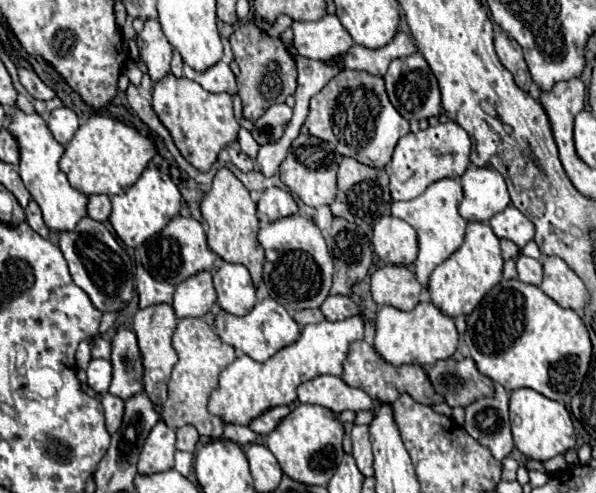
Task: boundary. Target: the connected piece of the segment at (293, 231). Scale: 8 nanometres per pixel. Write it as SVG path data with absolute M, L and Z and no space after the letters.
M296 213L268 223L260 229L258 243L266 251L262 277L272 299L282 303L290 313L298 309L320 307L324 303L332 283L332 255L322 239L318 225L310 217Z

